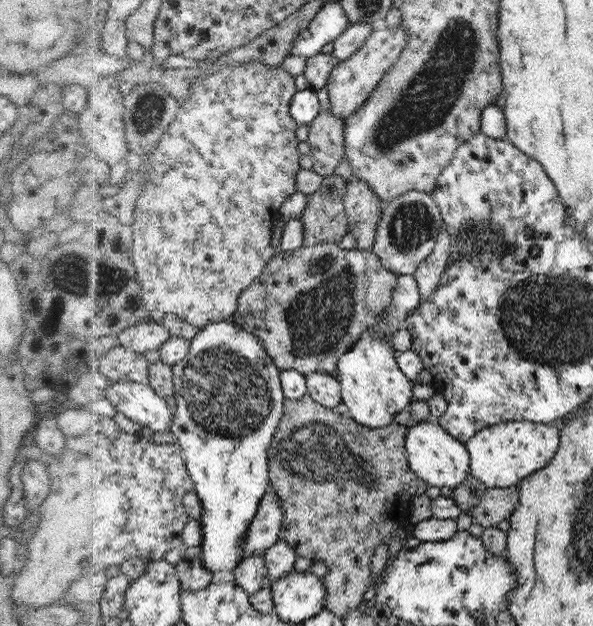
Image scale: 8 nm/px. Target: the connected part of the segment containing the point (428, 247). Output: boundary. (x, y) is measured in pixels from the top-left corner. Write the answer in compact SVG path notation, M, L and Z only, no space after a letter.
M406 192L389 204L382 205L372 251L388 271L398 276L412 275L418 271L419 265L432 255L436 243L439 242L439 228L444 226L442 213L431 193Z

